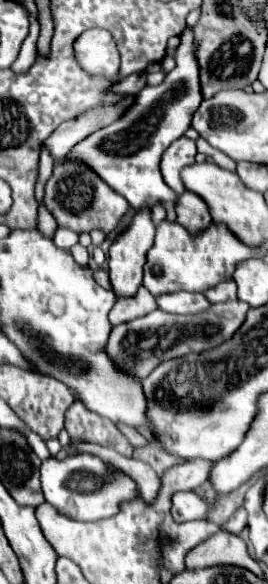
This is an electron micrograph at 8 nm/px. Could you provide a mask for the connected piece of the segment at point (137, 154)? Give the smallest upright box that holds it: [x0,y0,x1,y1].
[66,27,202,209]

